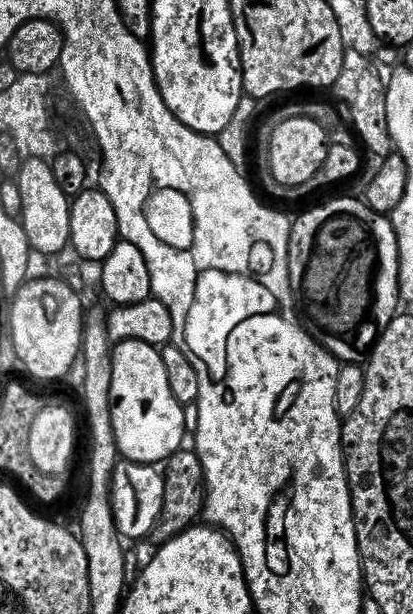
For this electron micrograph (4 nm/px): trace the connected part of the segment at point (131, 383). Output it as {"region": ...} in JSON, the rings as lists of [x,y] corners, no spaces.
{"region":[[[125,339],[115,344],[112,353],[112,421],[117,449],[129,463],[163,464],[170,456],[185,446],[184,411],[185,404],[170,393],[170,377],[166,377],[164,356],[159,350],[142,341]]]}

